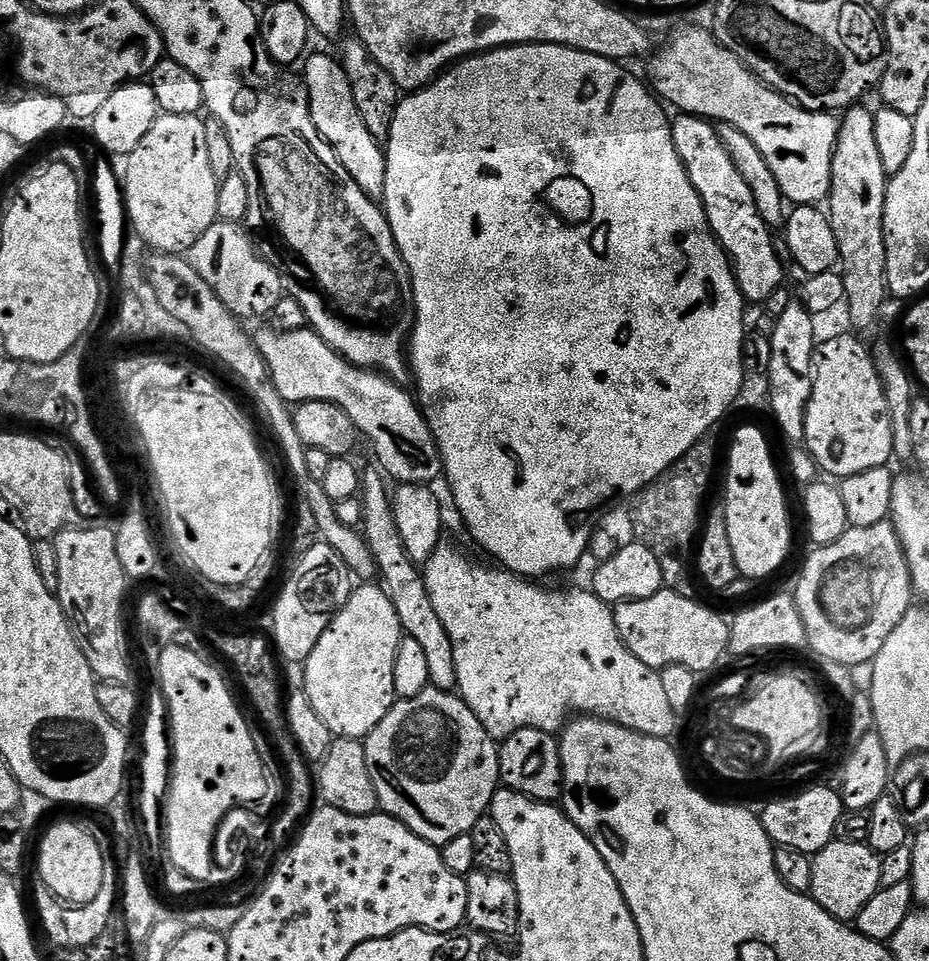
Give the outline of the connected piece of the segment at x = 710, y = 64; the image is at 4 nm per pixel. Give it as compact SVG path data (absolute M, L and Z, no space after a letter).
M707 27L684 28L672 36L669 44L664 44L651 53L651 87L655 95L665 105L673 104L680 114L699 116L709 122L721 120L724 124L733 124L754 147L760 151L770 175L776 179L780 192L796 206L820 206L829 198L831 190L832 156L835 154L836 138L839 134L840 120L830 112L808 112L793 104L788 97L768 87L745 66L745 64L726 46L716 41Z

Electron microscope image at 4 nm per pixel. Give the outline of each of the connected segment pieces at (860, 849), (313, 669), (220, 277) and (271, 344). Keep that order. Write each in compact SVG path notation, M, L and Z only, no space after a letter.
M833 839L832 843L812 856L812 891L817 904L821 904L835 920L855 921L857 914L880 891L882 866L880 856L867 844L855 844Z
M364 582L353 587L352 597L332 619L322 638L318 638L318 646L314 646L302 664L302 689L336 738L360 740L369 736L397 701L394 666L402 629L395 603L383 587L375 586Z
M217 222L198 238L190 253L190 262L198 274L216 291L221 302L241 321L271 317L278 302L285 297L280 275L262 255L256 253L252 240L239 223Z
M311 327L293 332L272 328L255 333L254 341L278 394L289 405L321 400L341 408L350 422L354 422L357 433L372 443L376 451L375 463L400 484L431 485L432 480L441 479L444 463L436 439L411 391L403 392L397 381L350 363Z

